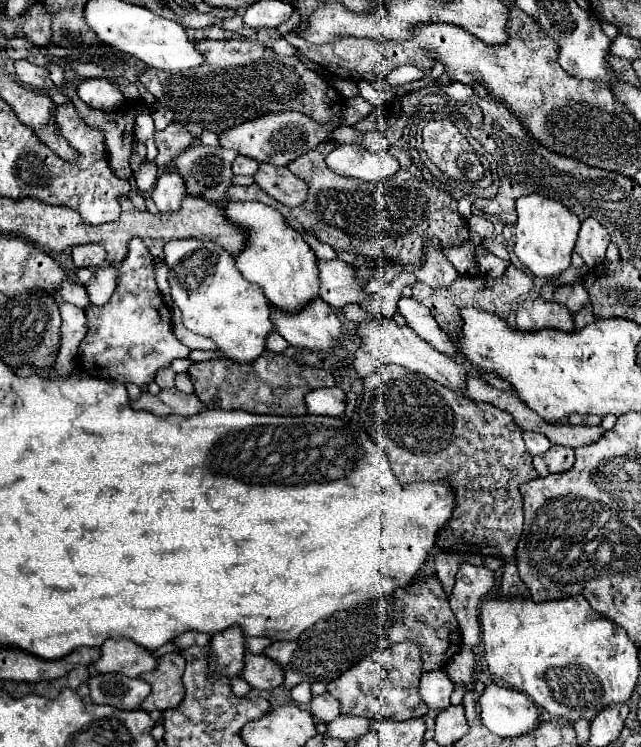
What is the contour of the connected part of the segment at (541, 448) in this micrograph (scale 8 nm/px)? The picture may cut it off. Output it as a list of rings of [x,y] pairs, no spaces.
[[[524,431],[524,443],[532,455],[542,455],[552,445],[550,439],[546,439],[544,435],[540,435],[536,431]]]

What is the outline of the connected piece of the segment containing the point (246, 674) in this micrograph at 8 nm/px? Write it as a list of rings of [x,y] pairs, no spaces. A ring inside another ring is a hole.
[[[246,653],[244,655],[244,669],[238,675],[244,679],[252,689],[274,689],[280,687],[284,681],[284,671],[278,663],[264,655]]]

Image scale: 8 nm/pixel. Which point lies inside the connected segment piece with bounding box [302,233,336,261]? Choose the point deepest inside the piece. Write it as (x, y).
(324, 252)

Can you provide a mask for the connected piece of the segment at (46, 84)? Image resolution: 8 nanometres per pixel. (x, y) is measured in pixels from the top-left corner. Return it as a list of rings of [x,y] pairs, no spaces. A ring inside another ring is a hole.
[[[24,59],[14,61],[14,69],[16,69],[16,77],[20,83],[24,83],[26,87],[32,87],[36,91],[50,91],[54,87],[52,79],[50,79],[50,71],[46,67],[36,67]]]

